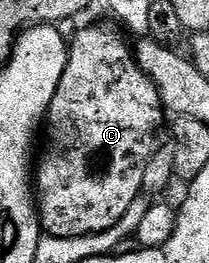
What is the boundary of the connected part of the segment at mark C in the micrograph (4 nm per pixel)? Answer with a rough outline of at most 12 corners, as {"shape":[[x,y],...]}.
{"shape":[[68,41],[35,168],[44,235],[125,219],[167,119],[131,44]]}

